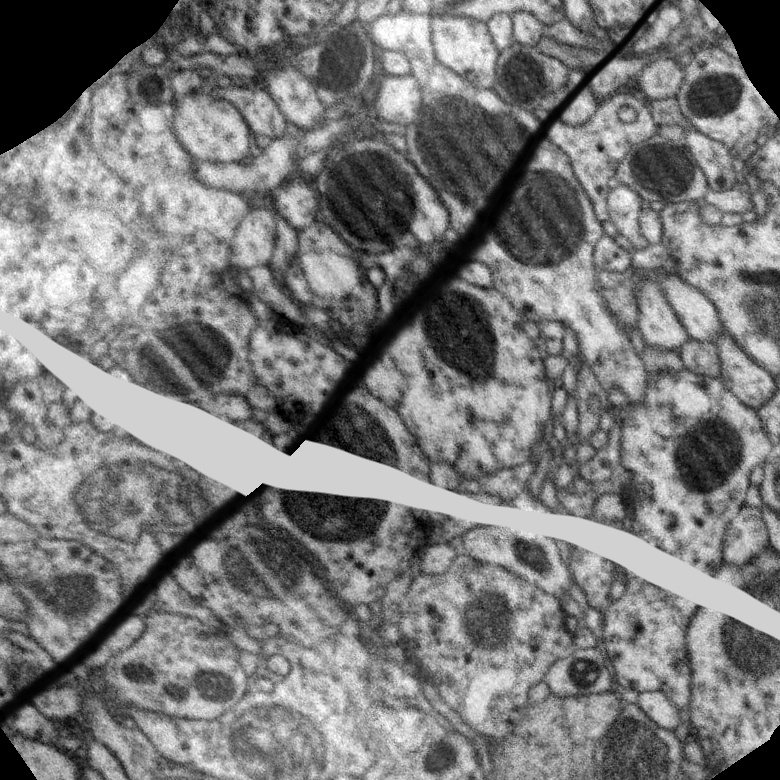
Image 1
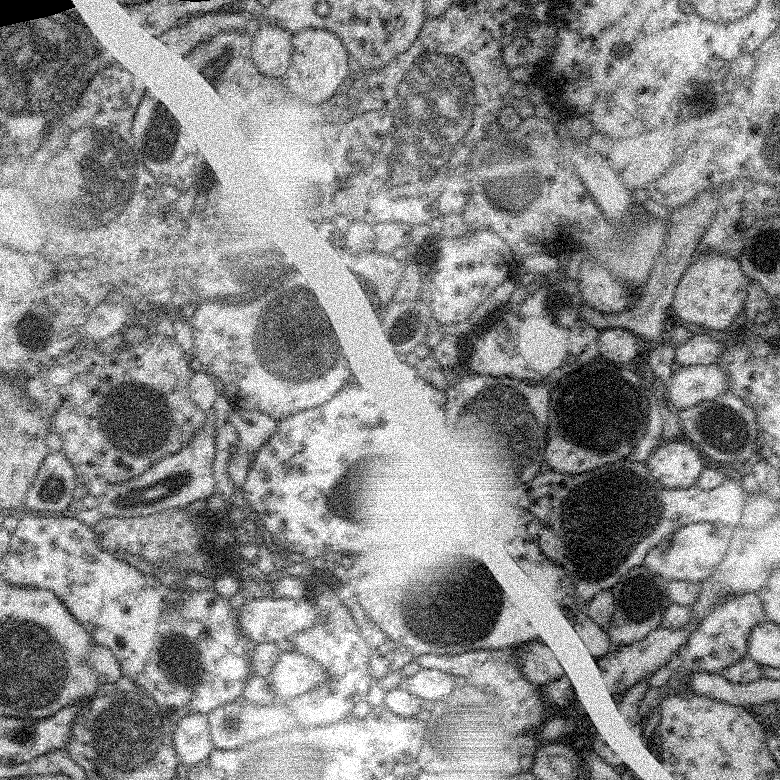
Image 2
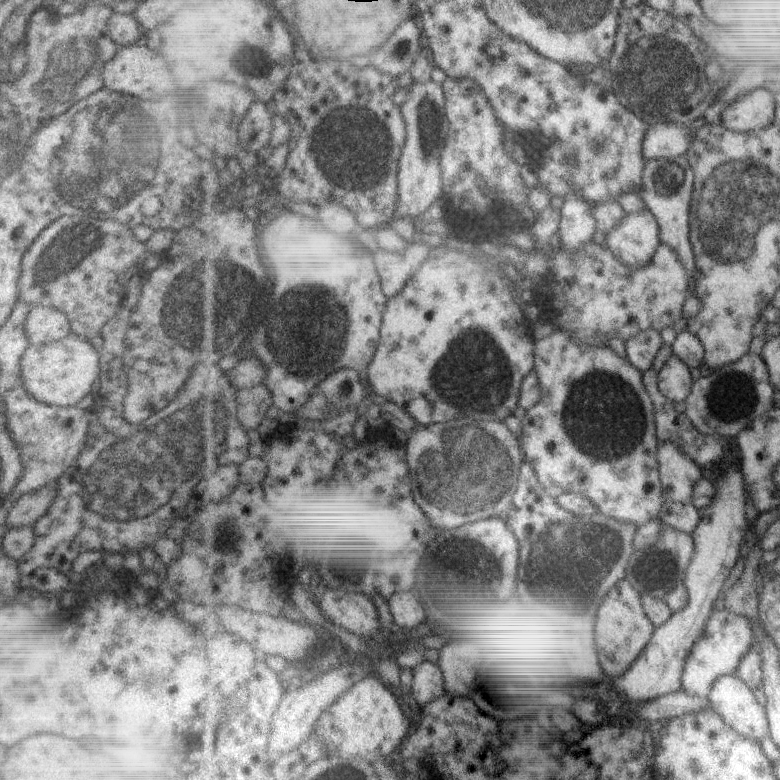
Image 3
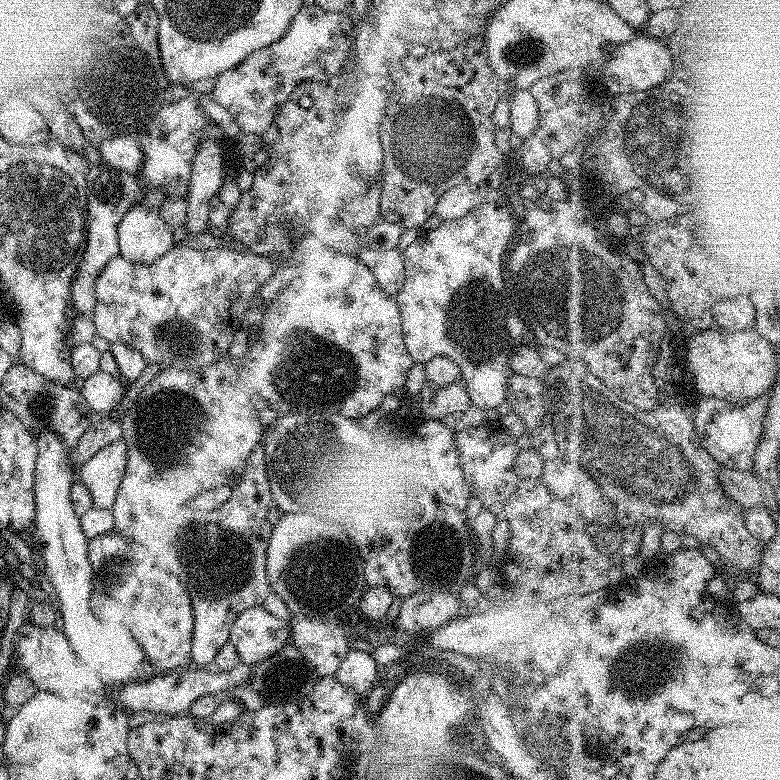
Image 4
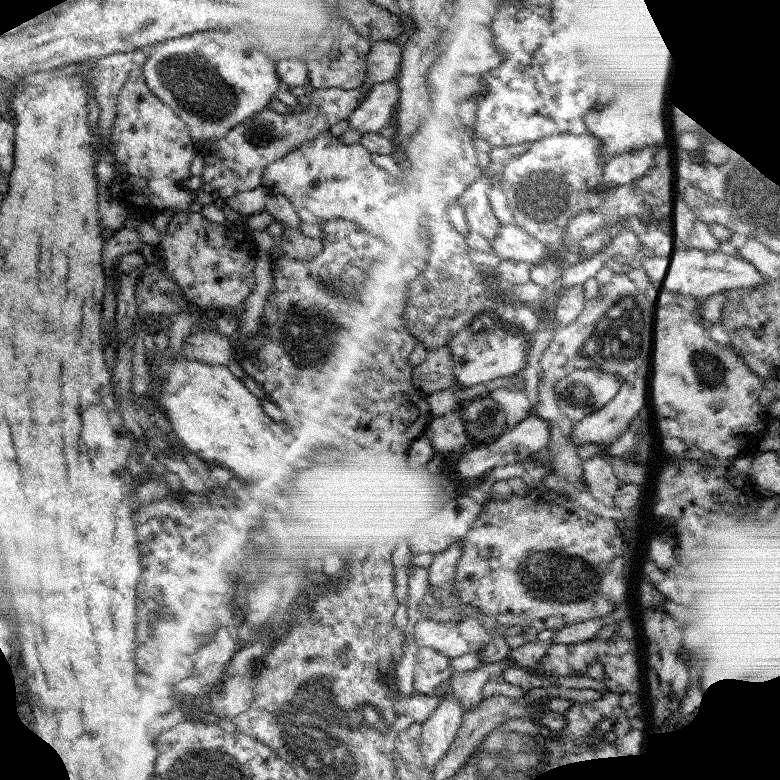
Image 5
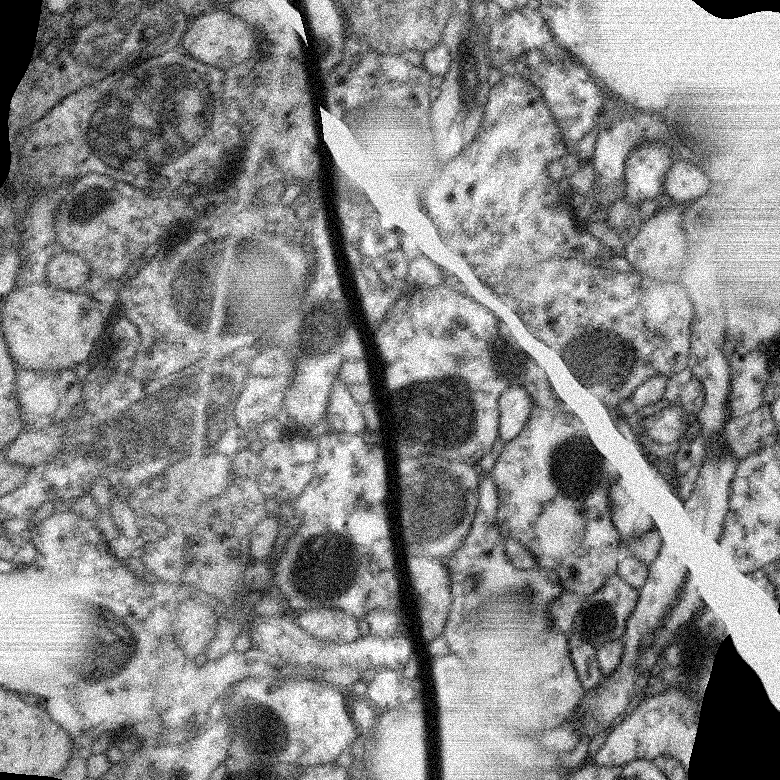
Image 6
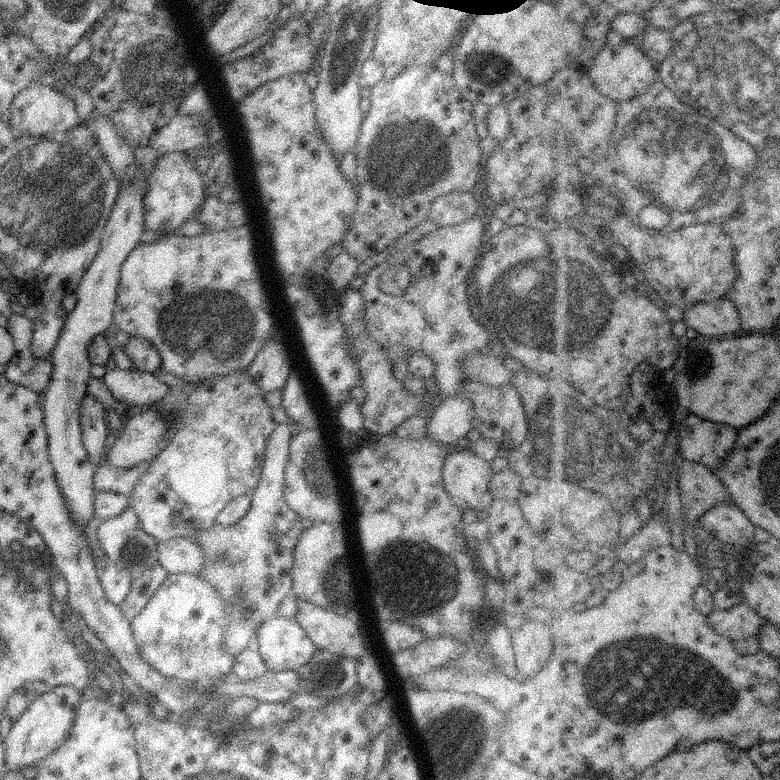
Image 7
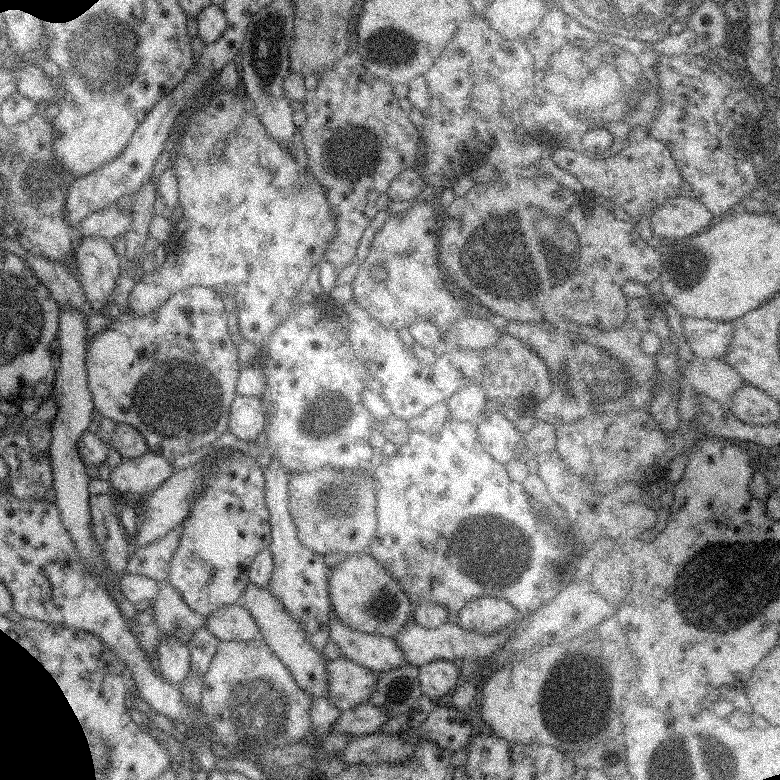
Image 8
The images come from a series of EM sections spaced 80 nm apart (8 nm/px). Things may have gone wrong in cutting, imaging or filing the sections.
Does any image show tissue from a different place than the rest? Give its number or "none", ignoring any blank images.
5

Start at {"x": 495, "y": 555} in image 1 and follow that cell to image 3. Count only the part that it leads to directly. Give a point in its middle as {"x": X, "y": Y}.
{"x": 420, "y": 184}

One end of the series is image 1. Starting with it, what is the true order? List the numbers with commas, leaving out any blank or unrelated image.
1, 2, 3, 4, 6, 7, 8

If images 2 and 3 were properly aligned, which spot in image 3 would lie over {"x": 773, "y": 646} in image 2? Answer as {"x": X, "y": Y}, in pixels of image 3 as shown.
{"x": 730, "y": 694}

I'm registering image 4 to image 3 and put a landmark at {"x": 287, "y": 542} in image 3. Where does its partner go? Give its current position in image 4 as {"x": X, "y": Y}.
{"x": 496, "y": 533}

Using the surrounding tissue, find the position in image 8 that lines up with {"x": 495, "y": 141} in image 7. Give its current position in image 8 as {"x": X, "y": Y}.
{"x": 426, "y": 113}

